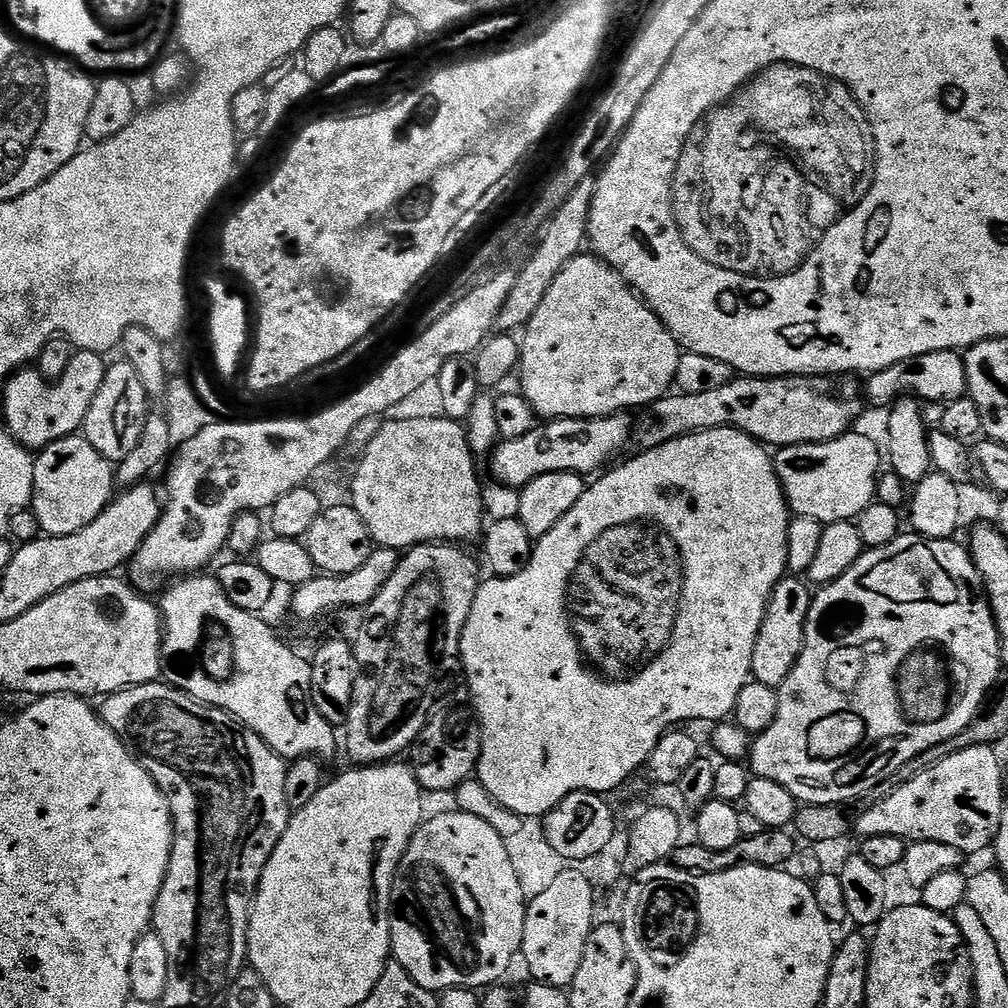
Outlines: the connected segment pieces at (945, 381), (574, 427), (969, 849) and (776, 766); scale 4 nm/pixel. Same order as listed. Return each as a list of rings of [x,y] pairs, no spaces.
[[[938,350],[934,354],[922,354],[906,362],[898,362],[881,372],[871,373],[868,380],[868,400],[882,410],[887,409],[902,396],[912,396],[921,402],[933,400],[937,406],[950,400],[965,399],[968,391],[966,366],[959,351]]]
[[[617,412],[614,416],[599,416],[589,420],[550,420],[543,425],[545,428],[534,427],[530,434],[522,434],[522,438],[500,440],[490,453],[491,479],[495,483],[519,490],[534,482],[534,478],[542,478],[542,474],[599,473],[615,452],[620,452],[627,446],[628,439],[632,436],[630,417],[628,412]]]
[[[988,745],[970,747],[966,750],[958,750],[950,754],[950,758],[942,758],[930,770],[922,770],[918,778],[910,778],[894,794],[882,798],[862,818],[858,818],[854,829],[855,835],[860,838],[870,836],[896,836],[905,842],[917,840],[929,840],[930,842],[946,842],[946,846],[954,846],[965,854],[985,852],[991,847],[998,834],[998,826],[1001,825],[1002,810],[1006,806],[1004,800],[1004,778],[1002,766],[995,753],[996,750]]]
[[[901,534],[896,537],[894,542],[890,542],[886,546],[878,546],[865,550],[858,562],[854,562],[854,566],[850,566],[850,570],[846,570],[846,574],[842,574],[834,582],[823,585],[813,595],[812,605],[810,606],[810,614],[806,618],[806,634],[804,635],[804,649],[798,658],[798,662],[794,666],[794,670],[790,670],[790,678],[786,678],[786,682],[782,682],[778,689],[778,714],[774,718],[774,722],[765,732],[759,733],[751,741],[750,744],[750,772],[755,778],[770,778],[770,782],[778,782],[778,786],[786,786],[786,790],[790,790],[790,794],[794,794],[794,798],[801,805],[805,804],[844,804],[848,800],[856,800],[859,796],[864,796],[871,788],[877,788],[886,778],[890,778],[890,774],[897,772],[903,764],[910,762],[918,754],[922,754],[926,750],[930,750],[934,746],[938,746],[942,742],[946,742],[950,738],[954,738],[962,730],[966,730],[966,726],[970,726],[972,719],[978,715],[983,709],[988,693],[992,691],[992,687],[996,684],[996,679],[1002,675],[1002,661],[1000,658],[1000,631],[996,628],[996,619],[992,613],[992,607],[988,604],[988,594],[984,590],[984,583],[978,574],[978,570],[972,561],[971,551],[967,547],[964,548],[960,544],[955,544],[955,539],[947,540],[931,540],[925,536],[917,536],[915,534]]]

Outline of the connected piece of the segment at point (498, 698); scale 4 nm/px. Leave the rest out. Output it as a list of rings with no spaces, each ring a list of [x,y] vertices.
[[[733,428],[702,430],[689,436],[679,436],[673,440],[667,440],[665,444],[660,444],[657,448],[645,448],[639,453],[641,456],[636,456],[633,460],[628,460],[625,464],[618,465],[617,468],[609,467],[603,475],[596,478],[601,478],[601,480],[596,480],[593,484],[591,481],[585,487],[582,498],[578,498],[578,502],[574,502],[574,506],[570,506],[570,511],[554,526],[554,530],[550,530],[545,536],[541,536],[535,541],[532,557],[526,566],[526,570],[522,570],[522,574],[488,578],[485,584],[483,581],[477,587],[476,597],[470,606],[470,618],[466,618],[466,626],[462,630],[462,638],[460,639],[462,676],[463,679],[468,679],[468,688],[472,691],[473,702],[476,703],[474,715],[480,722],[480,731],[482,733],[480,738],[480,760],[476,764],[474,776],[475,779],[482,782],[482,786],[486,786],[488,793],[498,803],[506,806],[506,810],[525,818],[531,818],[531,816],[543,818],[547,816],[551,808],[558,806],[558,802],[562,802],[567,796],[575,792],[609,794],[608,792],[614,791],[619,784],[626,783],[639,768],[643,769],[647,765],[649,758],[652,757],[654,746],[658,746],[658,742],[663,738],[664,733],[683,725],[680,724],[683,720],[712,720],[711,722],[720,722],[735,713],[738,694],[742,694],[744,687],[752,680],[754,642],[758,638],[758,630],[762,626],[762,618],[766,614],[768,600],[772,596],[772,591],[776,588],[776,583],[785,579],[788,572],[786,542],[788,541],[790,509],[788,499],[784,496],[784,488],[780,485],[780,479],[776,473],[773,457],[770,452],[768,456],[768,452],[769,449],[761,444],[760,441],[754,439],[753,436]]]

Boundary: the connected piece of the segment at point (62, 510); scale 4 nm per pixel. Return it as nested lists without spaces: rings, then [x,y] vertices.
[[[83,434],[67,436],[39,449],[35,457],[34,490],[30,509],[37,516],[41,533],[65,536],[90,526],[113,499],[114,464],[106,459]]]

